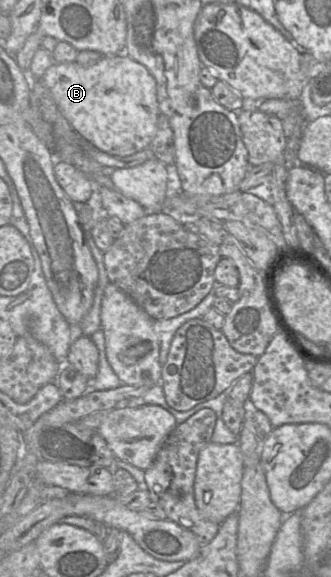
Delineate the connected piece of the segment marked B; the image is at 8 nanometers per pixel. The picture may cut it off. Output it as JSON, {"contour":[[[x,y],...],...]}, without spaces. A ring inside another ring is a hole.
{"contour":[[[128,55],[103,56],[90,66],[76,62],[55,63],[45,71],[42,81],[73,129],[93,147],[108,155],[133,155],[146,149],[155,136],[160,116],[156,80],[144,65]]]}

